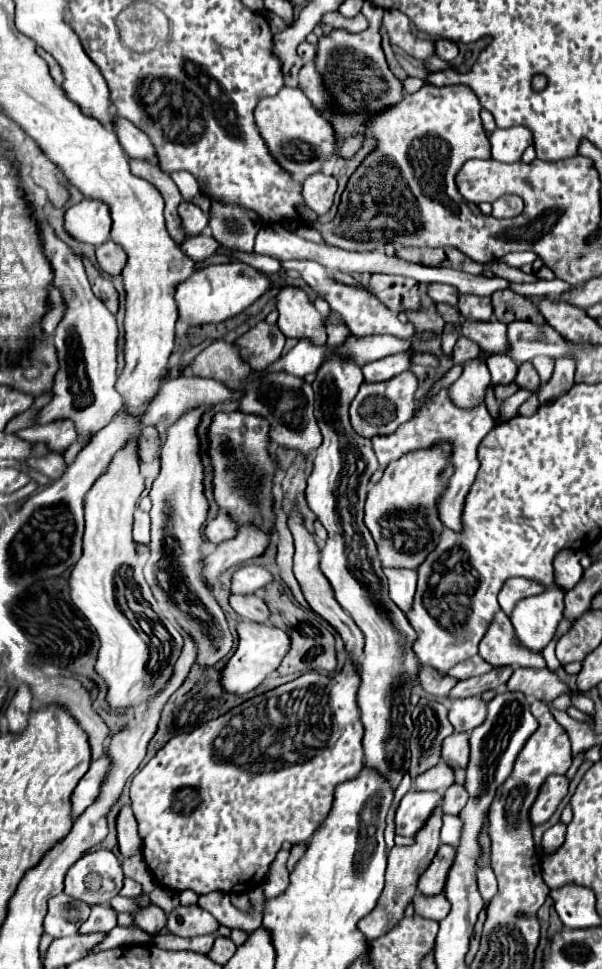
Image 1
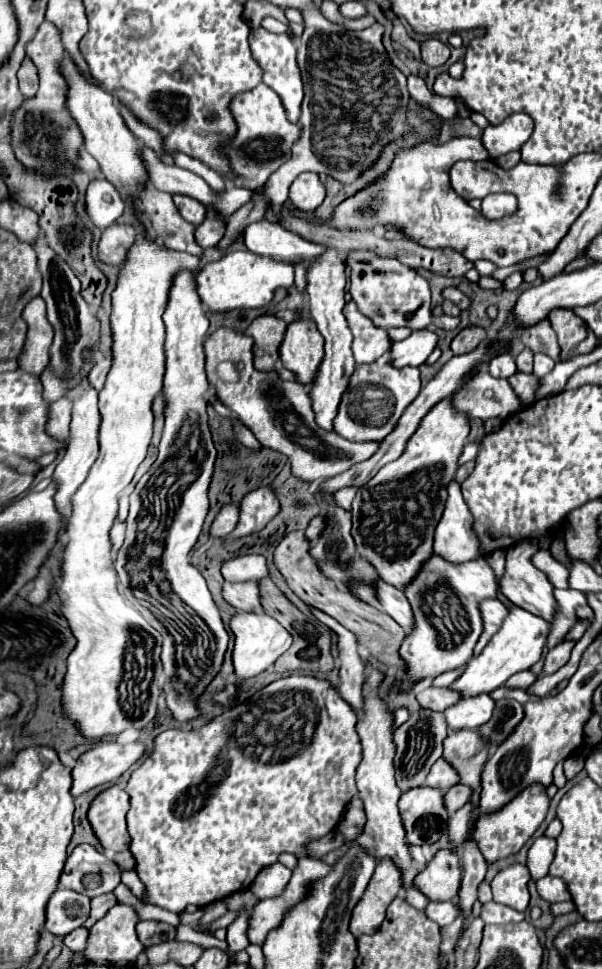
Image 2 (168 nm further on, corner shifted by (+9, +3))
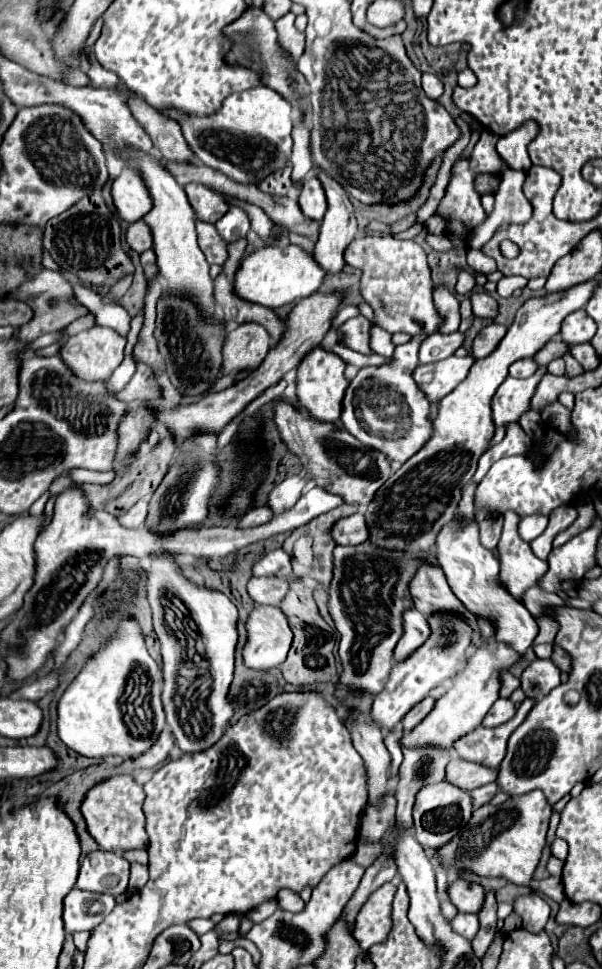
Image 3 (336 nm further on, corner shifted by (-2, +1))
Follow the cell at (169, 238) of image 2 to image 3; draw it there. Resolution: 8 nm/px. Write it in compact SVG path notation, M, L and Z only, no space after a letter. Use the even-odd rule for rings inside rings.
M197 221L195 227L197 227L197 237L199 237L199 247L205 253L207 261L223 265L225 263L225 255L227 255L227 245L217 235L215 225L211 225L211 223L199 223Z

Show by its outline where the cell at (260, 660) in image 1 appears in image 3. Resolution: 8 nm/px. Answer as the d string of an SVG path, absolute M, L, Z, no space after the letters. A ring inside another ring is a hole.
M255 607L247 619L243 663L255 671L281 665L293 643L293 631L279 607Z

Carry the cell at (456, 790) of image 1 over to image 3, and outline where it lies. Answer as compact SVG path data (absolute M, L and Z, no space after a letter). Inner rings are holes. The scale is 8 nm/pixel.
M489 783L489 785L483 785L483 787L477 787L475 791L471 791L471 799L473 799L473 809L479 809L481 805L489 803L491 797L497 793L497 785L495 783Z

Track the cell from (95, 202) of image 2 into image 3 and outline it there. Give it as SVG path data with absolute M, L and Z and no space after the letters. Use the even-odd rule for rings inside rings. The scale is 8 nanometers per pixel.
M125 167L123 173L113 181L111 185L113 205L117 209L117 215L127 221L139 221L145 211L151 207L149 193L145 191L145 185L141 183L141 177L131 167Z

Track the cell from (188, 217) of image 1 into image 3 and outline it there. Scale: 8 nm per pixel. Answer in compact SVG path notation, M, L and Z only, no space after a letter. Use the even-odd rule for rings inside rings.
M201 183L185 185L185 193L187 193L187 199L189 199L189 203L191 203L199 221L215 223L229 209L229 205L223 201L223 197L215 189L205 187Z

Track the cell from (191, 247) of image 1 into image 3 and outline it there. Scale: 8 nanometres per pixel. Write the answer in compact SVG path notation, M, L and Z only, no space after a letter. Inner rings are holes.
M229 207L229 211L215 223L215 227L225 243L233 243L247 235L249 219L245 211L241 211L239 207Z

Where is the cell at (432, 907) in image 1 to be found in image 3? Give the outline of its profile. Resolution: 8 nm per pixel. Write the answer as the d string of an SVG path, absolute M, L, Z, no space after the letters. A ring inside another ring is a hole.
M457 913L453 919L451 919L451 927L455 933L463 935L465 939L473 939L473 935L477 933L477 915L473 913Z

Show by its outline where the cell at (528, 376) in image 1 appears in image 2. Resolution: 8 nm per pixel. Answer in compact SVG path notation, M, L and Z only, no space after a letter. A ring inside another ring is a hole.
M524 349L522 353L516 355L516 365L520 373L532 373L532 357L534 353L530 349Z

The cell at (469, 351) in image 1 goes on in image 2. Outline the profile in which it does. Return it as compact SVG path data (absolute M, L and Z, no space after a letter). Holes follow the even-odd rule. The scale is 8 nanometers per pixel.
M470 325L470 327L462 329L462 331L454 337L454 341L452 341L452 351L454 351L456 355L470 353L470 351L474 351L484 339L486 339L486 331L484 331L482 327Z

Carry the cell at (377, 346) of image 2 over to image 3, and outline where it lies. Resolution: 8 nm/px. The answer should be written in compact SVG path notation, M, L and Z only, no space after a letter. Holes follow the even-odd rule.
M357 315L349 321L345 321L339 329L337 329L337 335L339 339L345 339L345 345L357 353L363 353L363 355L373 355L375 351L371 349L369 341L371 341L371 327L373 323L363 317L363 315Z

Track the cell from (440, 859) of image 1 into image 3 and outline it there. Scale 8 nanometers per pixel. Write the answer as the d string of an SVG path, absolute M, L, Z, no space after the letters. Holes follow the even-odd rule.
M457 879L447 887L447 895L459 913L477 913L485 899L485 889L479 883Z

